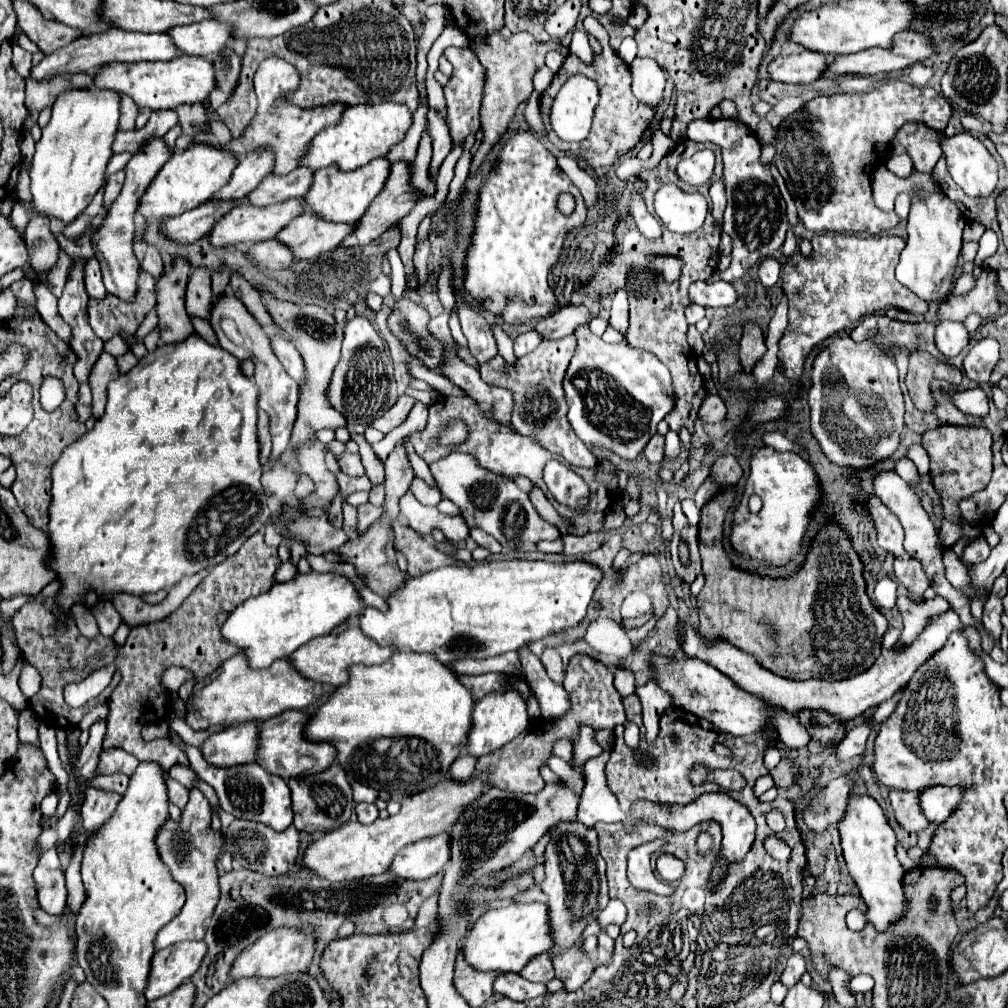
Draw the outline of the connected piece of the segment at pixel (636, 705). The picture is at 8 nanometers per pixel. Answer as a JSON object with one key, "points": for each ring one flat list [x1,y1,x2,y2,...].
{"points":[[627,696,623,698,623,706,625,706,625,714,627,714,627,720,635,722,639,728,641,728,641,736,643,736,643,724,641,724,641,702,637,696]]}

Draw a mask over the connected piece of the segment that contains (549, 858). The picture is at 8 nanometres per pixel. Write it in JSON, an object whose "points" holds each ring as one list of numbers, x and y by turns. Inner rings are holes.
{"points":[[559,822,553,828,551,842,545,850,545,880,541,882,543,892,549,896,549,912,553,924,553,966,555,976,565,982,565,990,573,992,581,988,595,970,591,958,587,958,581,946,575,946,585,926,599,916,607,906,607,878,605,860,599,854,597,832,581,822]]}

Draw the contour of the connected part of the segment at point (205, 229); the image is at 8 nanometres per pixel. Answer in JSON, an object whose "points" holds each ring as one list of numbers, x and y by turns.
{"points":[[207,200,181,216,165,220,163,234,167,238,173,238,183,244,195,242,195,240,207,236,213,230,213,226,225,216,225,212,229,212,231,208,235,208,239,204,241,204,241,200,221,200,221,202]]}

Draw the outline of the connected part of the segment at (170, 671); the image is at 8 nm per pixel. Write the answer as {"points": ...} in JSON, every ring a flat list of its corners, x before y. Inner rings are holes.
{"points":[[173,666,173,668,167,668,167,670,165,670,163,682,165,682,165,688,169,688,169,692,177,692,177,690,181,688,181,684,187,682,189,678,195,682,193,672,189,672,187,668,175,668,175,666]]}

